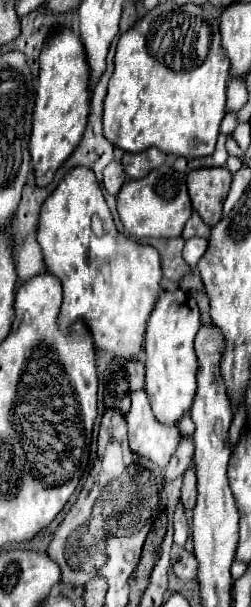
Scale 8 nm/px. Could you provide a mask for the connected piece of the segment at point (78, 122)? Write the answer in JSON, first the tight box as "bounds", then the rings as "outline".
{"bounds":[29,29,89,187],"outline":[[[65,29],[57,33],[41,53],[41,71],[39,87],[33,109],[33,133],[29,141],[29,151],[33,159],[33,171],[39,187],[45,187],[53,181],[55,171],[61,163],[75,151],[83,131],[87,127],[89,115],[89,69],[83,53],[81,39]]]}

